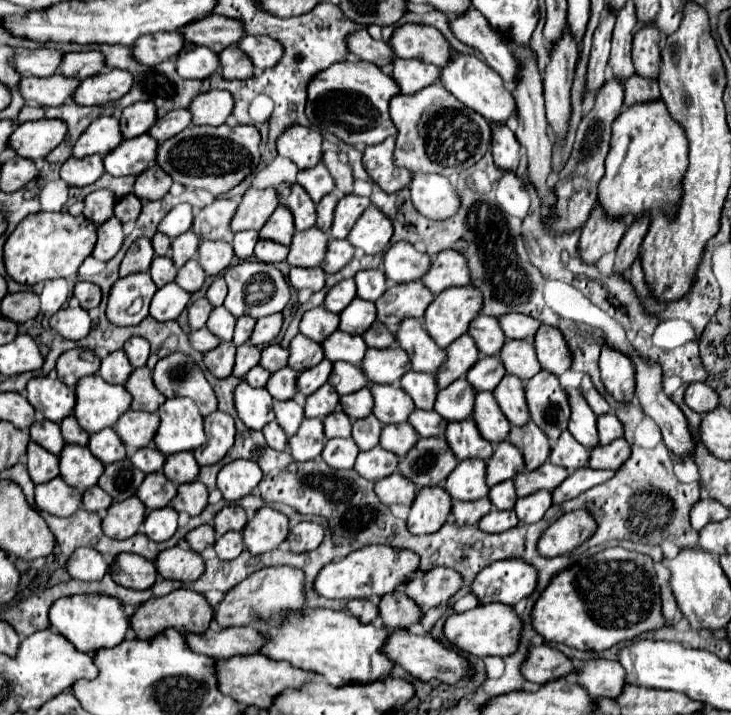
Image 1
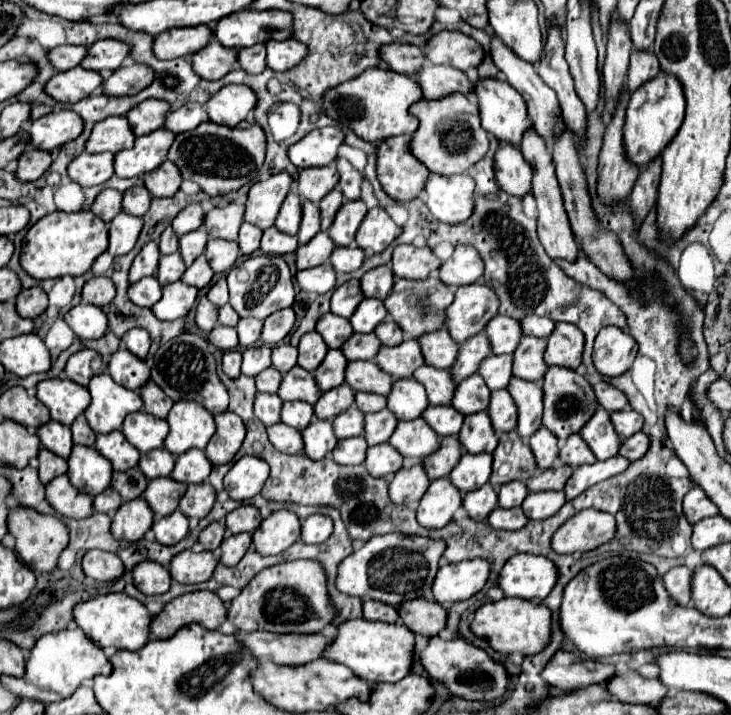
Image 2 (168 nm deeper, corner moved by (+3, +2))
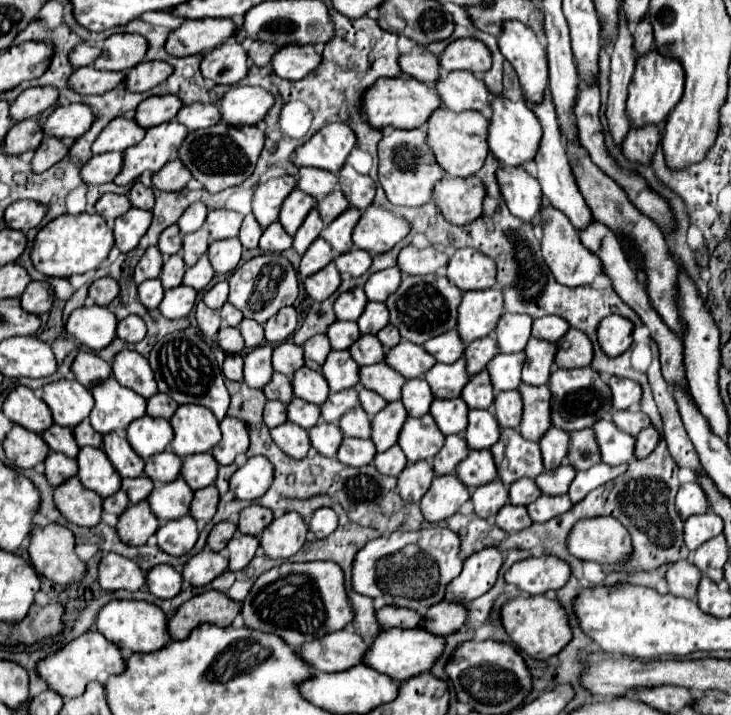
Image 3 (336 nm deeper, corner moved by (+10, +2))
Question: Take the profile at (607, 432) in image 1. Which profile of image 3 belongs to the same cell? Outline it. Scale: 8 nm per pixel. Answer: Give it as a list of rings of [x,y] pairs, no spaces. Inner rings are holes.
[[[617,410],[617,412],[613,412],[613,422],[617,424],[617,428],[621,428],[621,430],[625,430],[627,434],[631,434],[631,436],[637,436],[639,432],[641,432],[641,428],[647,428],[647,426],[651,426],[651,420],[649,420],[649,416],[647,414],[643,414],[643,412],[633,412],[633,410]]]

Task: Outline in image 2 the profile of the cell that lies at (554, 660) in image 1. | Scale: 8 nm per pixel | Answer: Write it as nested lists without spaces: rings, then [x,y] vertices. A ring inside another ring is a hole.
[[[558,650],[542,668],[540,678],[558,692],[570,692],[590,684],[604,684],[608,682],[608,678],[612,678],[612,674],[614,668],[608,664],[600,664],[592,658],[582,658],[572,652]]]

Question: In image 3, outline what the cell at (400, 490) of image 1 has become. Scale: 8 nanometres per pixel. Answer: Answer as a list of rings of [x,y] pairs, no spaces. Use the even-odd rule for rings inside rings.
[[[421,460],[415,464],[407,464],[407,468],[399,474],[399,484],[397,484],[401,498],[405,502],[419,502],[429,490],[433,478],[435,472],[429,462]]]

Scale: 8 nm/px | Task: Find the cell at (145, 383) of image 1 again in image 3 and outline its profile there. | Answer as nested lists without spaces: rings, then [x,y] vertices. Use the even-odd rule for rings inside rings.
[[[155,394],[147,400],[147,414],[149,416],[161,416],[161,418],[171,418],[177,410],[177,402],[167,396],[167,394]]]

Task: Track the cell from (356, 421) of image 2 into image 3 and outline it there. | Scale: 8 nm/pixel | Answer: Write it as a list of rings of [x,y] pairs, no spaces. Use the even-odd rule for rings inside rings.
[[[357,406],[349,410],[341,418],[341,430],[345,436],[355,436],[355,438],[369,438],[371,436],[371,418],[369,414]]]

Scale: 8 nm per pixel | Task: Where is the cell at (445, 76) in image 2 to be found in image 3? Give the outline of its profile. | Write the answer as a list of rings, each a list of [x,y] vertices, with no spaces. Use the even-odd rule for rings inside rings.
[[[465,70],[441,76],[439,82],[435,82],[435,88],[443,100],[443,106],[447,106],[453,112],[463,112],[463,110],[483,112],[491,104],[491,94],[485,82]]]

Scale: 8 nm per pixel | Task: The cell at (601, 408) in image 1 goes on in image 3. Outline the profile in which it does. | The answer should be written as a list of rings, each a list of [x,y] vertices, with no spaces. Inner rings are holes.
[[[611,376],[609,386],[613,392],[613,408],[615,410],[629,410],[631,406],[639,404],[639,400],[643,396],[641,384],[635,380],[629,380],[629,378]]]

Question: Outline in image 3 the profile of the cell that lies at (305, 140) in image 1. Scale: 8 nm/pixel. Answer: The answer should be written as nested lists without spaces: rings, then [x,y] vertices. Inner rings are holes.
[[[335,122],[321,128],[317,134],[311,136],[311,140],[299,146],[293,164],[315,166],[315,168],[325,168],[329,172],[337,172],[343,168],[355,144],[357,144],[355,132],[347,124]]]

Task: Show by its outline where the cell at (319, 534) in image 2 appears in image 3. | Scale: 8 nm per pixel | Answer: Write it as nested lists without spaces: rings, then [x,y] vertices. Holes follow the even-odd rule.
[[[319,508],[315,510],[311,522],[309,522],[309,530],[317,536],[317,538],[327,538],[329,534],[333,534],[337,528],[337,514],[331,508]]]

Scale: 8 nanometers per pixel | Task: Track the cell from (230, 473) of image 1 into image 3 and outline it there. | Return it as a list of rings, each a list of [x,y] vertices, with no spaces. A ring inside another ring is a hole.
[[[253,456],[231,478],[231,492],[241,500],[261,498],[273,484],[273,464],[265,456]]]

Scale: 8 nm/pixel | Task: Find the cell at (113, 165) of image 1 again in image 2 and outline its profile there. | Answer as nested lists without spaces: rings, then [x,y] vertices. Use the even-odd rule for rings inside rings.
[[[164,128],[136,138],[130,150],[120,150],[114,154],[114,174],[120,178],[134,178],[156,170],[156,166],[166,160],[172,140],[174,134]]]

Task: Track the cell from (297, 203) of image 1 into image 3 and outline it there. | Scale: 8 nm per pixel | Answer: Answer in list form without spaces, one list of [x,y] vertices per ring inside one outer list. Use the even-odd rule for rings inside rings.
[[[313,208],[309,212],[309,216],[305,218],[305,222],[301,224],[301,228],[297,230],[297,234],[293,236],[293,248],[295,248],[295,252],[297,254],[305,254],[307,248],[311,246],[311,242],[315,238],[319,238],[321,230],[323,230],[323,220],[319,216],[319,210]]]

